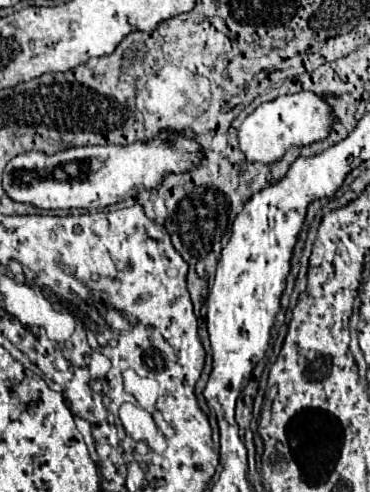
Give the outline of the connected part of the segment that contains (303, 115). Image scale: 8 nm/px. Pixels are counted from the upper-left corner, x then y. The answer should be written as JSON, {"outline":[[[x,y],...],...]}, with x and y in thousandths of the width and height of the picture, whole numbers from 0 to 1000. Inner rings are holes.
{"outline":[[[808,185],[792,193],[759,193],[738,205],[705,209],[657,250],[641,270],[646,299],[668,327],[732,335],[765,323],[765,315],[792,299],[841,295],[851,287],[878,283],[905,254],[900,217],[878,193],[857,193],[846,185]]]}

